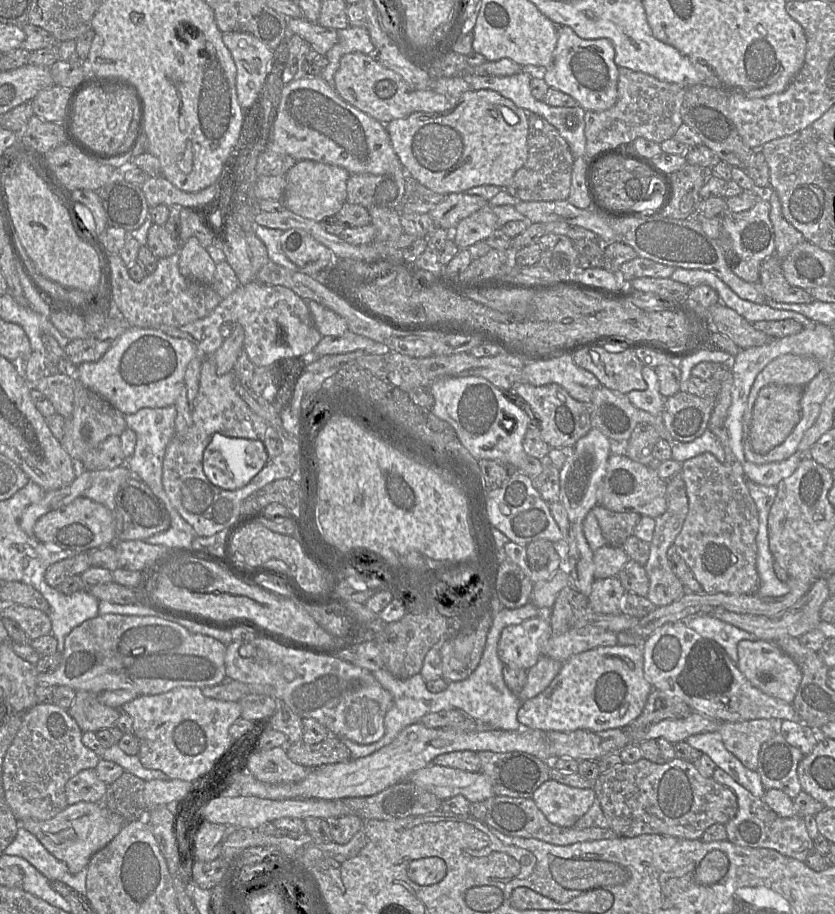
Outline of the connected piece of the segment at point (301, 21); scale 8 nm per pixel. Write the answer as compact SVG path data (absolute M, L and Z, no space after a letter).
M288 18L287 28L309 43L320 55L325 55L337 42L337 30L325 28L305 18Z

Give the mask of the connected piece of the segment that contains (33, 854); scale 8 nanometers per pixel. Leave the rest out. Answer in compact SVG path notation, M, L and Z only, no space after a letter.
M19 827L15 839L3 854L24 858L48 880L60 881L86 897L87 867L76 874L71 874L66 864L55 858L28 830Z

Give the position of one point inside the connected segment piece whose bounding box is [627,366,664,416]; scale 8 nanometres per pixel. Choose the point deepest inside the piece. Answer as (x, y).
(650, 400)

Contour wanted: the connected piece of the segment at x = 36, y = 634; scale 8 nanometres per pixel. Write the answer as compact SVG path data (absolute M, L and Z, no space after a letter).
M6 603L2 608L2 618L9 618L19 624L26 635L33 641L49 635L52 623L43 611L16 603Z

